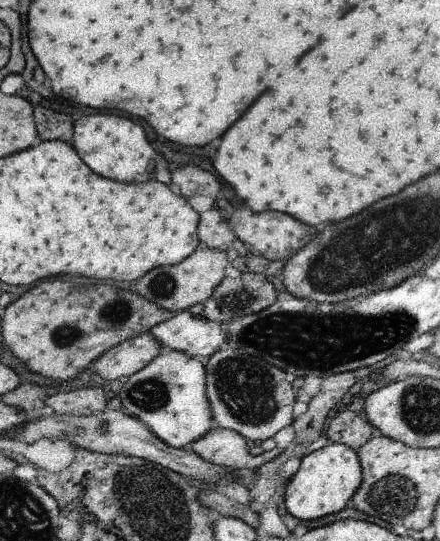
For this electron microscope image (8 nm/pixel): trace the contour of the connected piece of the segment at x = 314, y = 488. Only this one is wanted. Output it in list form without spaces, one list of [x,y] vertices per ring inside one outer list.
[[[324,445],[308,455],[302,455],[298,461],[298,469],[284,481],[282,505],[288,515],[294,519],[310,521],[318,517],[326,517],[330,513],[340,511],[348,505],[352,491],[356,491],[360,483],[360,467],[356,451],[346,445]]]

